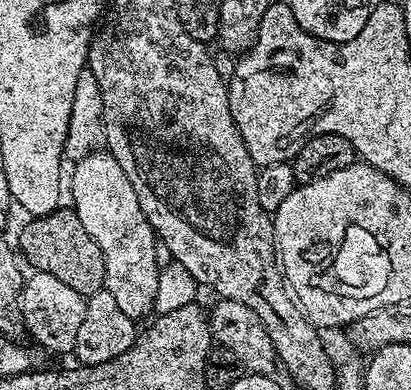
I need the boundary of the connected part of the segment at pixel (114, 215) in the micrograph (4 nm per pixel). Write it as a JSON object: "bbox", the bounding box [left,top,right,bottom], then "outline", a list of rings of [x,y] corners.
{"bbox":[71,152,159,320],"outline":[[[94,152],[73,166],[73,202],[71,209],[79,216],[79,224],[87,228],[87,236],[99,244],[105,265],[105,288],[115,296],[119,309],[127,316],[140,320],[144,314],[155,310],[155,292],[159,288],[159,272],[155,260],[155,248],[159,241],[154,234],[143,208],[139,208],[139,196],[127,180],[127,172],[107,152]]]}

